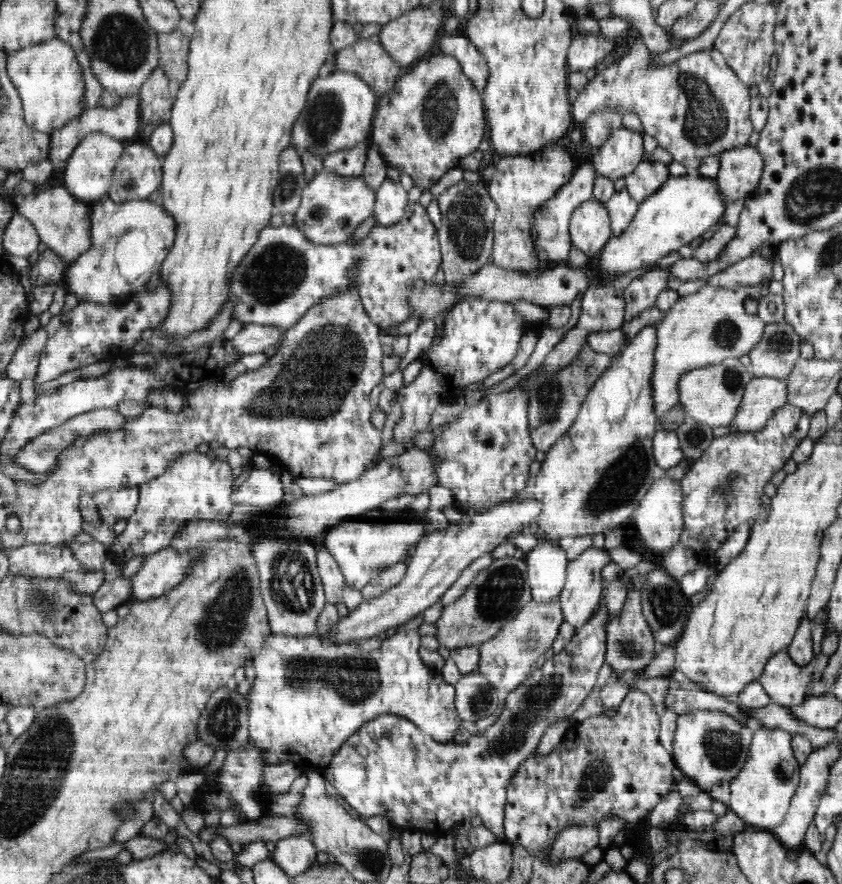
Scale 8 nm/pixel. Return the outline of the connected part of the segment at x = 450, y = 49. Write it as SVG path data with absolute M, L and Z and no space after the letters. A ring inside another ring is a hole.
M442 34L435 43L435 52L452 55L461 64L461 69L482 93L487 84L489 70L484 55L464 36Z

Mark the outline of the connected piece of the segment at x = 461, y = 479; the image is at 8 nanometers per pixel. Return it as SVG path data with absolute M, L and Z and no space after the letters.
M513 388L509 391L502 392L500 394L486 395L472 408L466 408L461 412L461 415L455 421L444 425L441 428L441 432L436 434L434 438L435 444L429 447L427 452L431 452L431 466L434 467L434 476L438 479L438 484L440 486L445 486L452 490L454 505L460 508L490 508L496 505L502 504L508 500L514 499L516 494L520 494L523 488L526 486L528 479L530 478L528 474L528 468L536 458L536 448L534 447L534 442L531 439L531 434L529 431L528 422L528 399L526 398L526 392L522 391L520 388Z

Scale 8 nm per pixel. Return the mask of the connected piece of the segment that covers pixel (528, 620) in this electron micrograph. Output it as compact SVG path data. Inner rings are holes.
M531 598L514 620L504 624L496 636L478 647L480 650L478 672L488 679L488 683L496 688L496 691L501 693L514 691L530 676L537 660L549 648L553 648L560 623L564 621L559 598L550 601L536 601Z

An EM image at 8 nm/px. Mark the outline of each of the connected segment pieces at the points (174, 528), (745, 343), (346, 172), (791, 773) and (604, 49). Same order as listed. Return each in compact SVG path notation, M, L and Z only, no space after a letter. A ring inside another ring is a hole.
M202 449L178 454L166 466L166 472L138 486L139 496L135 513L127 518L125 530L107 546L108 557L118 564L125 564L137 554L153 555L171 543L172 538L175 537L174 534L180 530L180 526L184 526L186 520L224 520L228 518L234 508L232 499L236 489L232 469L226 460L220 460L213 454L202 453ZM206 458L212 458L212 464L208 464L208 468L206 468Z
M719 285L718 288L714 288L713 286L704 286L700 290L696 291L694 294L688 296L682 296L679 300L666 312L666 316L664 316L664 320L660 320L657 322L657 348L654 351L654 366L653 366L653 405L654 405L654 414L658 420L658 428L661 428L659 424L659 420L664 418L664 414L666 412L670 412L676 404L680 403L680 399L678 399L678 380L682 378L682 374L686 374L686 372L690 372L690 370L694 370L696 368L707 367L714 364L720 364L722 360L725 358L740 358L740 356L744 356L744 354L749 354L750 350L754 348L756 344L758 344L759 340L762 340L765 324L762 318L758 317L758 314L752 315L747 314L744 309L744 301L749 299L762 300L764 296L761 296L759 288L757 285L739 285L738 288L724 288Z
M370 136L355 144L354 148L344 148L325 157L324 169L331 175L342 176L346 180L361 179L364 174L367 150L372 146Z
M760 728L751 740L748 758L730 784L728 810L735 812L746 824L769 830L782 824L790 801L796 794L801 766L794 758L792 735L781 728Z
M575 33L567 54L567 68L575 73L586 72L589 68L598 66L612 48L614 48L612 42L606 42L590 34L577 35Z

